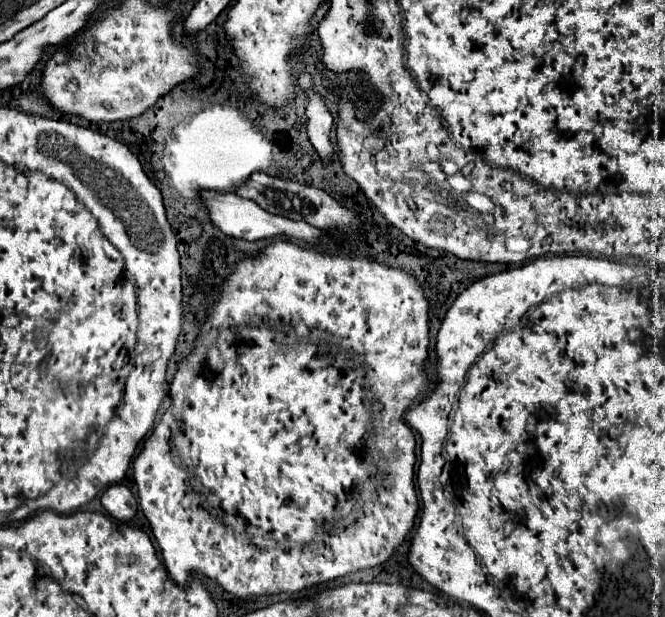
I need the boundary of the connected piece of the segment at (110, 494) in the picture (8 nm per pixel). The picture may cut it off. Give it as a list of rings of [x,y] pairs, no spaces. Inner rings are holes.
[[[125,485],[107,487],[105,493],[101,495],[101,503],[105,511],[117,521],[129,521],[137,511],[137,499]]]

